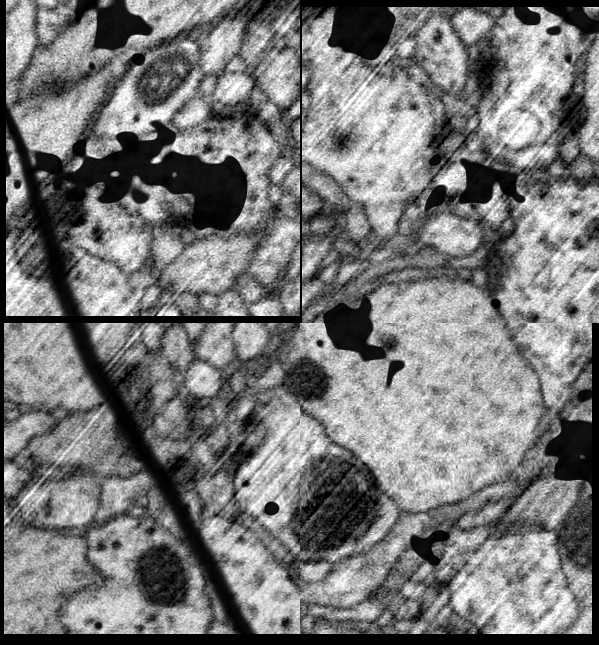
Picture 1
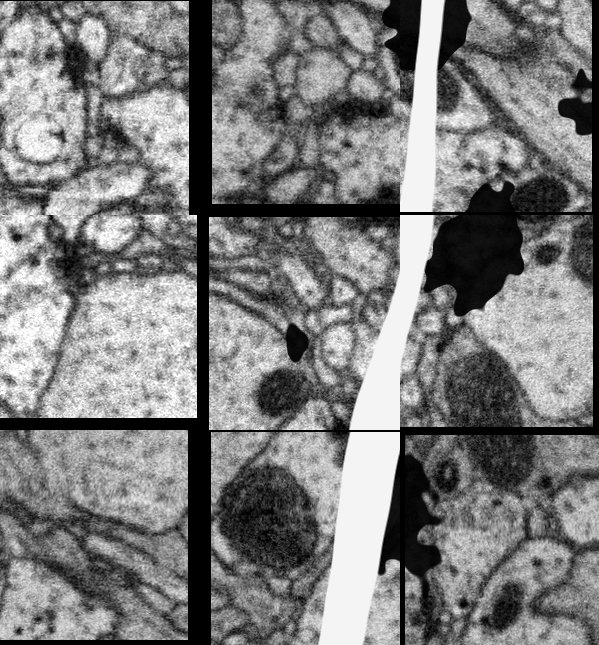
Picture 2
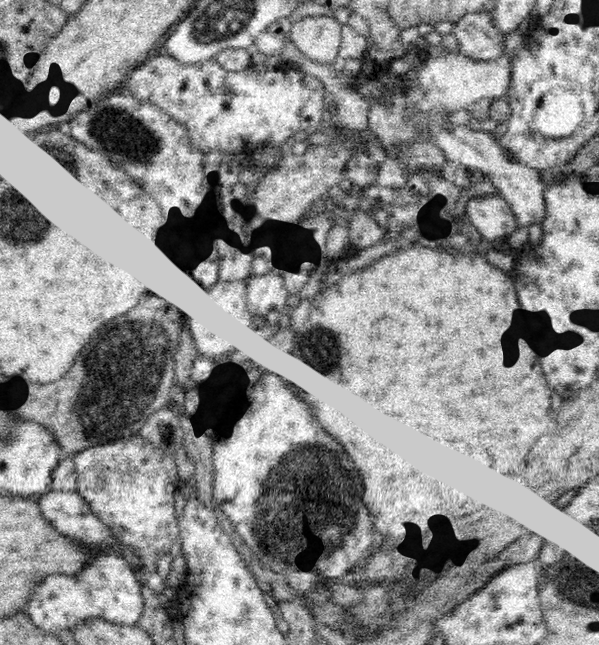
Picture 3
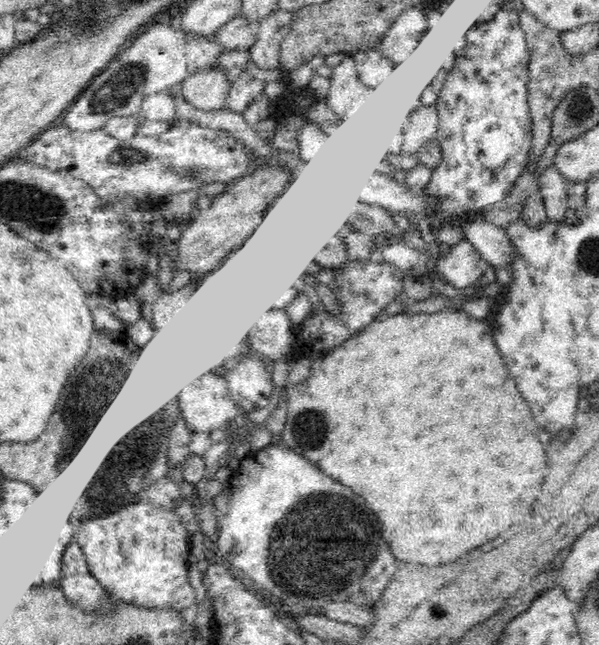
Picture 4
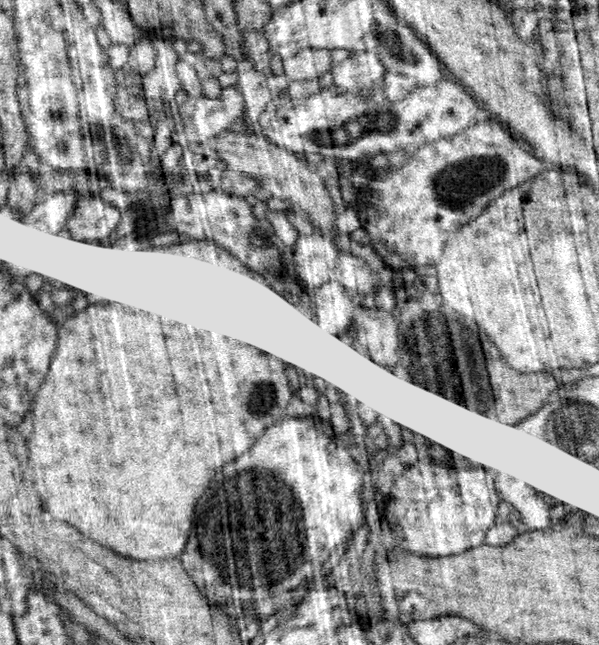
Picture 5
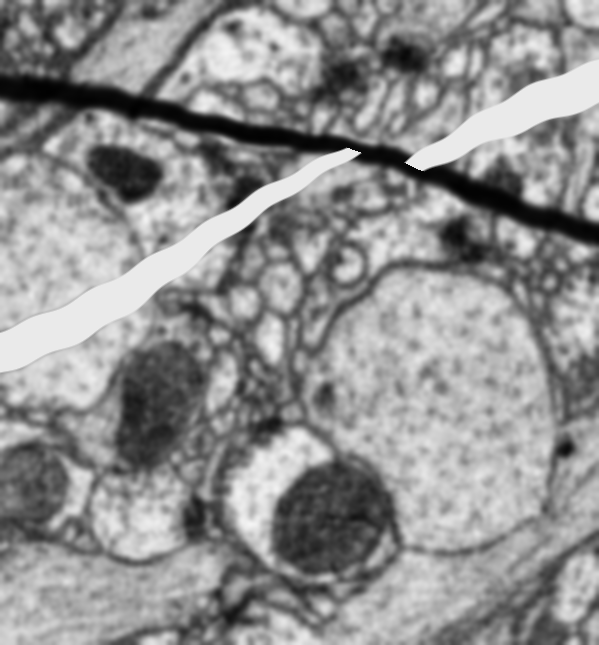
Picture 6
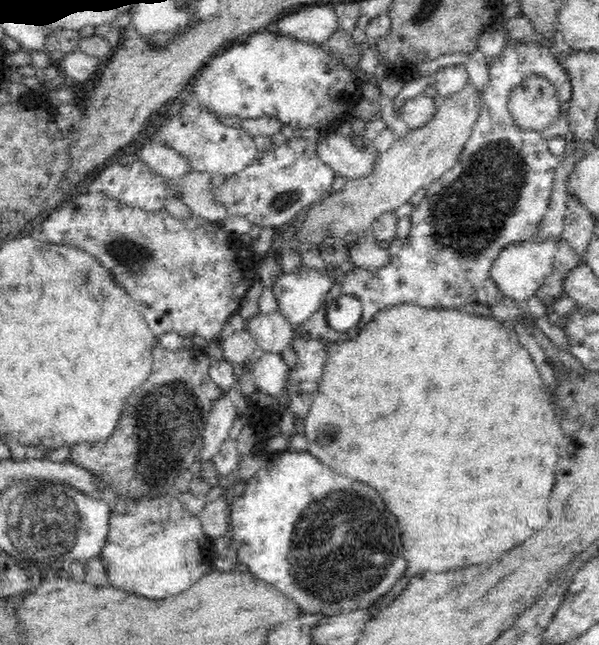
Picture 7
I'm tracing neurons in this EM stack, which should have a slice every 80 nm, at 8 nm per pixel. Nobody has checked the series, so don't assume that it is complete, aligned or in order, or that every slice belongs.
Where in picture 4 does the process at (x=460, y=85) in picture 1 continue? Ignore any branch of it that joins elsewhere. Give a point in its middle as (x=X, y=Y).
(x=377, y=73)

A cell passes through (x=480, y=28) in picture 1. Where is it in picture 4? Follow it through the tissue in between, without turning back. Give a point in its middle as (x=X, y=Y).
(x=402, y=43)

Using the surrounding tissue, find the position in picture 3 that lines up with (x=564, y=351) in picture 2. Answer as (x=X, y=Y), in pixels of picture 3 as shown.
(x=37, y=319)

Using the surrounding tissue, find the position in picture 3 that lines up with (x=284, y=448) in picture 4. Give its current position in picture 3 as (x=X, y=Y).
(x=282, y=384)

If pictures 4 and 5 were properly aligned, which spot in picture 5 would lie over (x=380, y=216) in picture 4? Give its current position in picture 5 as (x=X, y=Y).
(x=188, y=157)

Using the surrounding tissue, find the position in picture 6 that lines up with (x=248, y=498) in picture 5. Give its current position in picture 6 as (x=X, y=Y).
(x=336, y=492)

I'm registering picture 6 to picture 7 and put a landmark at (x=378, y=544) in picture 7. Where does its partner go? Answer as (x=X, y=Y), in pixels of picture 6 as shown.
(x=366, y=518)

